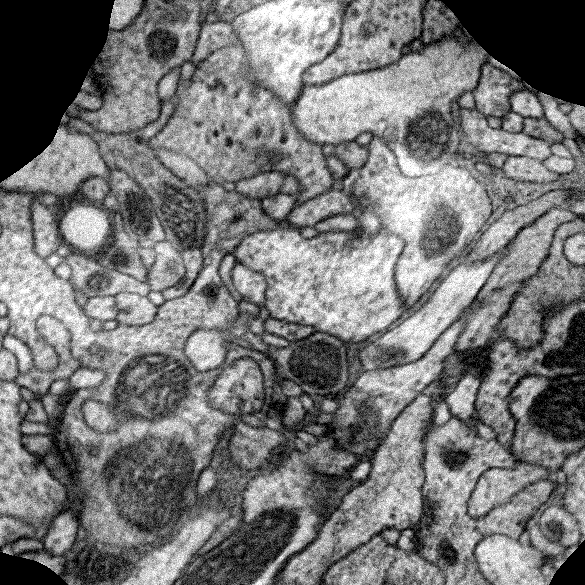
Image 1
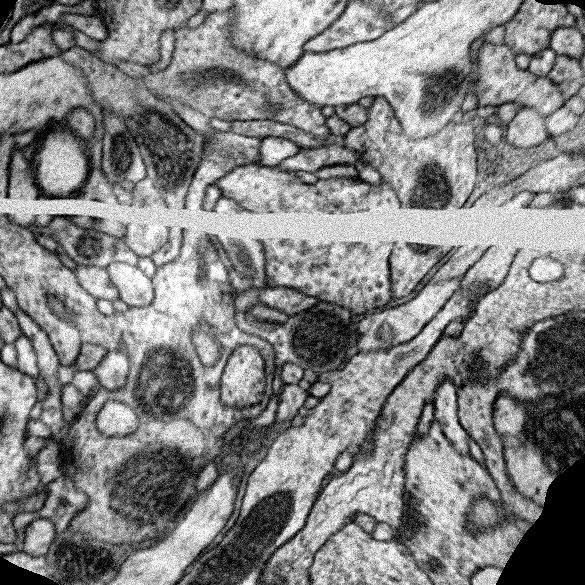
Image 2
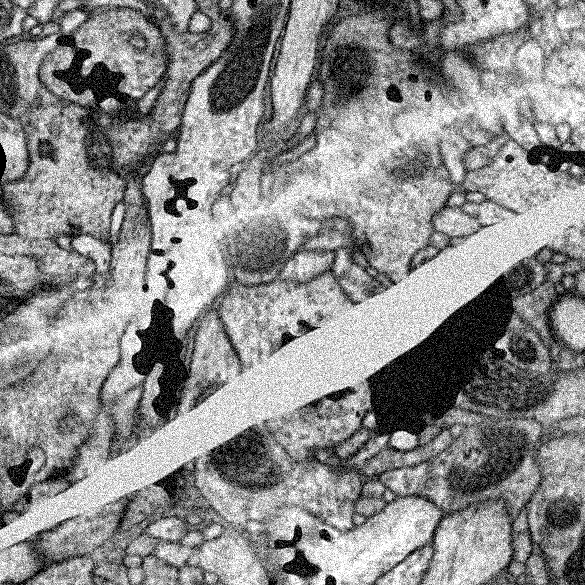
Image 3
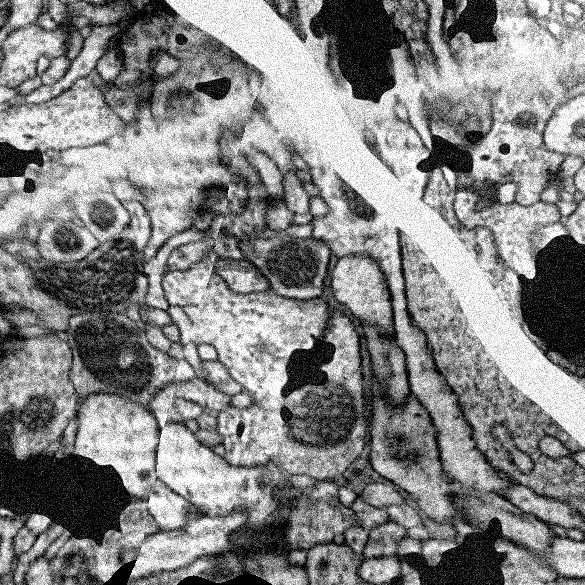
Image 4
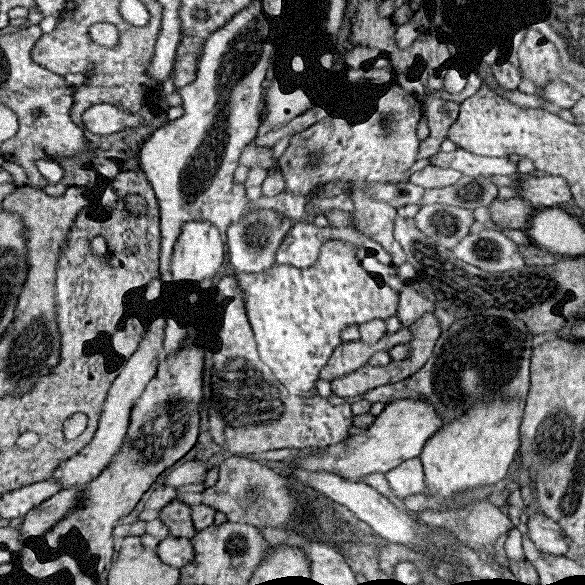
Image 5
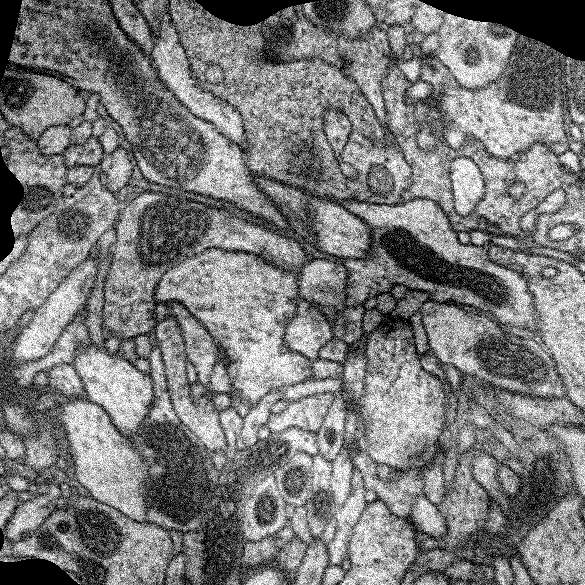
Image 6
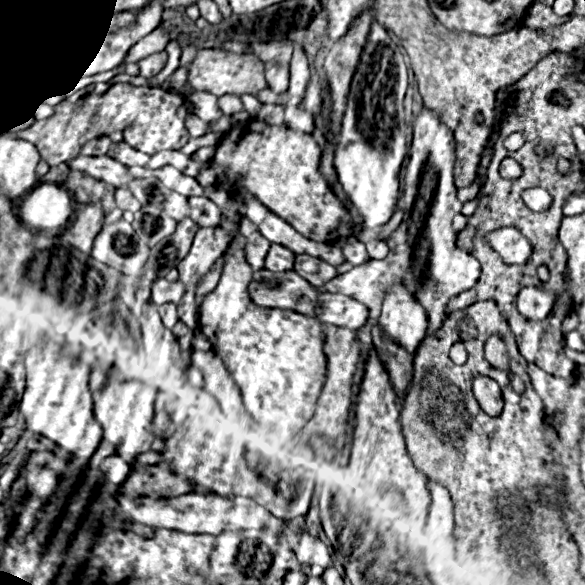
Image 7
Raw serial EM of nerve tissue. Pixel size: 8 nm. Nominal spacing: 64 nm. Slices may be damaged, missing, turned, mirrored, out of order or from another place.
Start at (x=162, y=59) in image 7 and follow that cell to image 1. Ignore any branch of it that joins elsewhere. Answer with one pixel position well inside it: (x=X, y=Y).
(x=6, y=367)

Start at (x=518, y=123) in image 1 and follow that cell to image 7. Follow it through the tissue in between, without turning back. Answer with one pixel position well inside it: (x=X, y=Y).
(x=292, y=584)

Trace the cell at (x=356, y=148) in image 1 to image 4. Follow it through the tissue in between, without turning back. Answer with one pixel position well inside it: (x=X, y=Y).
(x=212, y=438)

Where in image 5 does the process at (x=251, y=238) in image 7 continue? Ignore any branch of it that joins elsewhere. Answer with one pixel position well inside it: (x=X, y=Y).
(x=338, y=219)

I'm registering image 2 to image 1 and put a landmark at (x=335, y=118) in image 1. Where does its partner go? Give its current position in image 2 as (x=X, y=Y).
(x=338, y=83)

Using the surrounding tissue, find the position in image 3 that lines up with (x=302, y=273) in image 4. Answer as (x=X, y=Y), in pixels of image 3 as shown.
(x=251, y=255)

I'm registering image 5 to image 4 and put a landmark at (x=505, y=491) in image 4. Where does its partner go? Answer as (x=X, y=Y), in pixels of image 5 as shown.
(x=72, y=479)

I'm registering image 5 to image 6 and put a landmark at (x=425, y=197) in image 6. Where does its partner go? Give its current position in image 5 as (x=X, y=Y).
(x=138, y=159)

